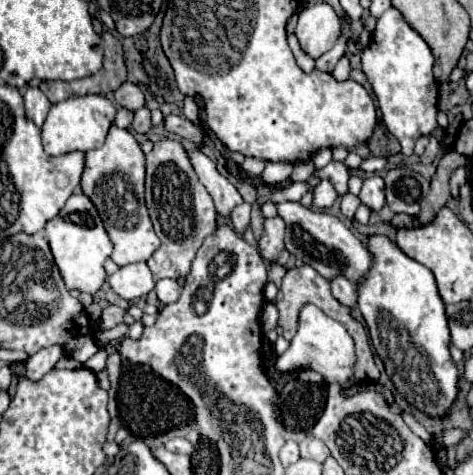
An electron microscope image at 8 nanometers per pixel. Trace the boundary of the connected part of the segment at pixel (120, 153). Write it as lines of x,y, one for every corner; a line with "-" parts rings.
112,126
104,146
90,150
84,156
86,162
84,162
82,182
80,182
82,194
86,194
92,200
92,204
96,204
96,210
100,212
104,228
114,244
112,260
118,266
126,266
132,262
146,262
160,246
160,240
154,234
144,204
146,158
140,144
128,130
120,130
118,126

